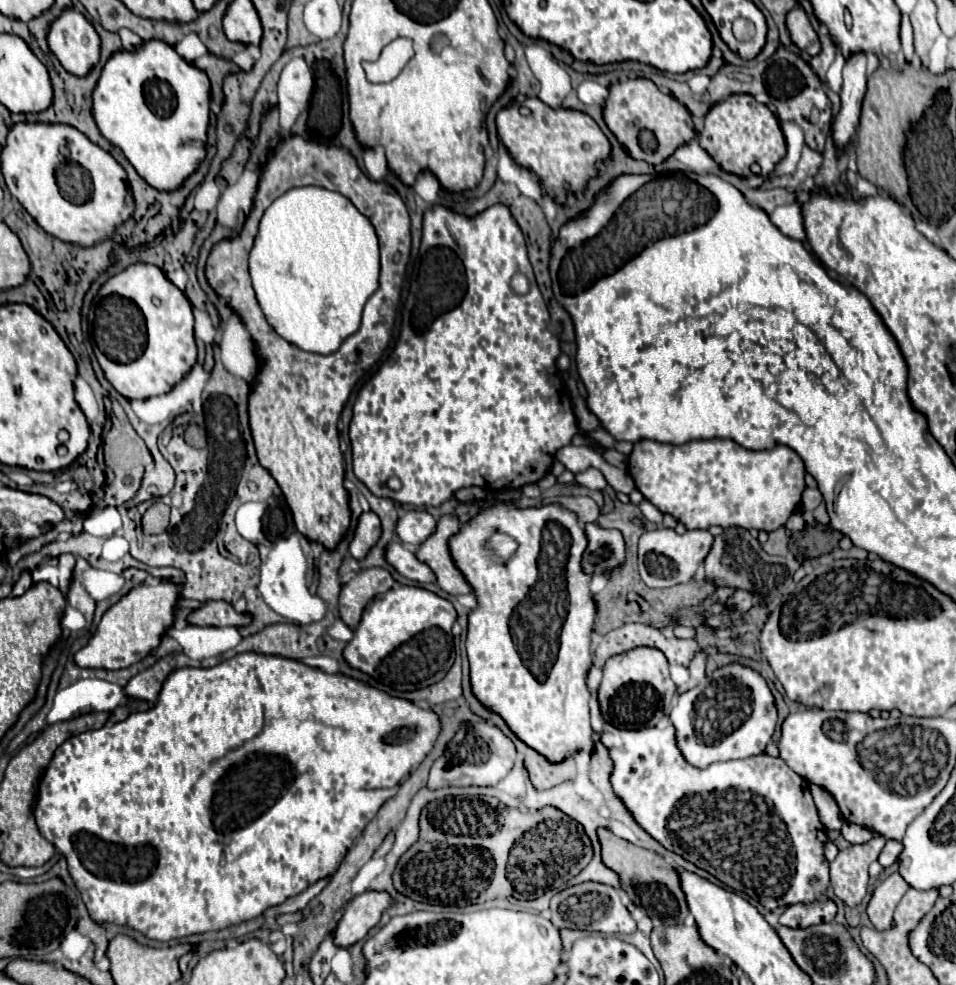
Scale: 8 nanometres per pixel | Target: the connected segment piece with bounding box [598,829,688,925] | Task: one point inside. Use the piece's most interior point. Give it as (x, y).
(654, 882)

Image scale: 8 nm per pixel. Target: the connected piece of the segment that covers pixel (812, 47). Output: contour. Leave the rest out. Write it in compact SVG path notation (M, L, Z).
M794 7L788 17L786 17L786 25L788 25L788 31L790 31L790 37L794 41L794 45L798 45L798 49L806 51L810 57L818 55L820 53L820 41L818 41L818 35L816 31L812 29L810 21L808 21L808 15L804 13L804 9Z

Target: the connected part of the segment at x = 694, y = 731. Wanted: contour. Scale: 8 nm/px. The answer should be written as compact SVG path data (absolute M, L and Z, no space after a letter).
M726 665L706 677L698 691L682 693L670 711L670 721L676 729L676 747L682 757L690 765L706 769L716 761L764 753L776 727L776 705L766 681L754 669Z

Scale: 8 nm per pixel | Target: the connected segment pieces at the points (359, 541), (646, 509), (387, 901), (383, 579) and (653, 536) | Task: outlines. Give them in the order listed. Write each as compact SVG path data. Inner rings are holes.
M368 511L368 513L362 513L358 523L356 523L356 529L354 529L354 539L350 541L350 555L354 559L364 559L366 553L370 551L370 547L378 541L380 537L380 519L376 513Z
M643 499L638 506L646 520L662 527L663 514L653 504Z
M366 891L358 897L352 897L344 907L342 915L336 921L336 927L332 931L332 941L336 947L350 947L380 921L380 915L384 909L392 905L392 899L388 893L378 891Z
M372 567L372 569L360 571L340 591L340 619L350 629L356 629L356 625L360 623L364 605L378 593L388 591L392 585L394 585L394 579L386 569Z
M674 529L644 531L638 543L638 571L642 581L648 587L672 587L690 581L698 569L698 563L708 555L712 541L714 537L704 529L686 531L684 535L678 535Z

